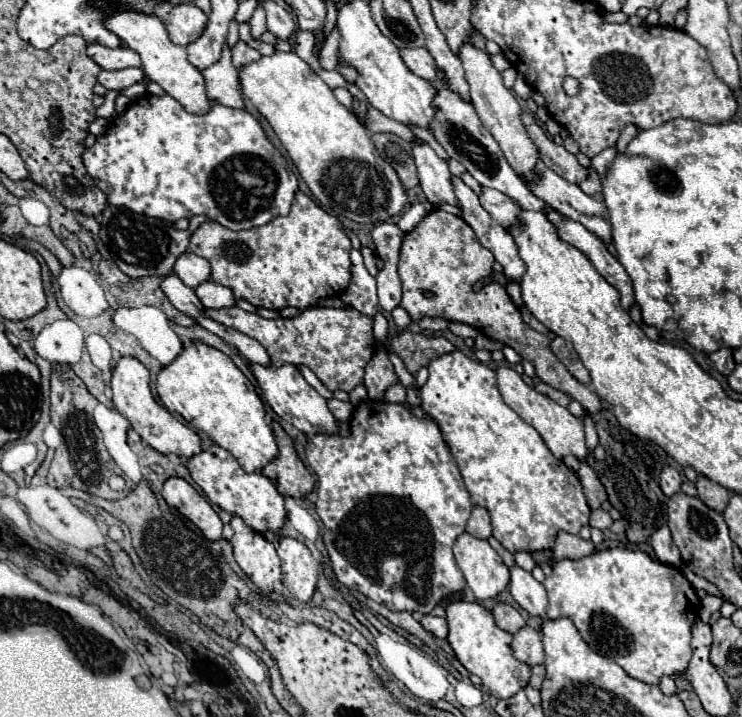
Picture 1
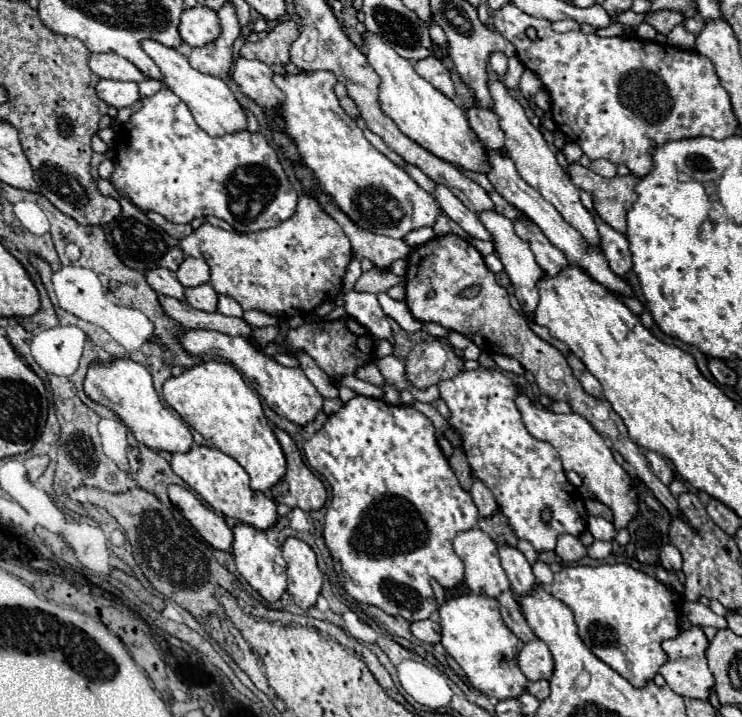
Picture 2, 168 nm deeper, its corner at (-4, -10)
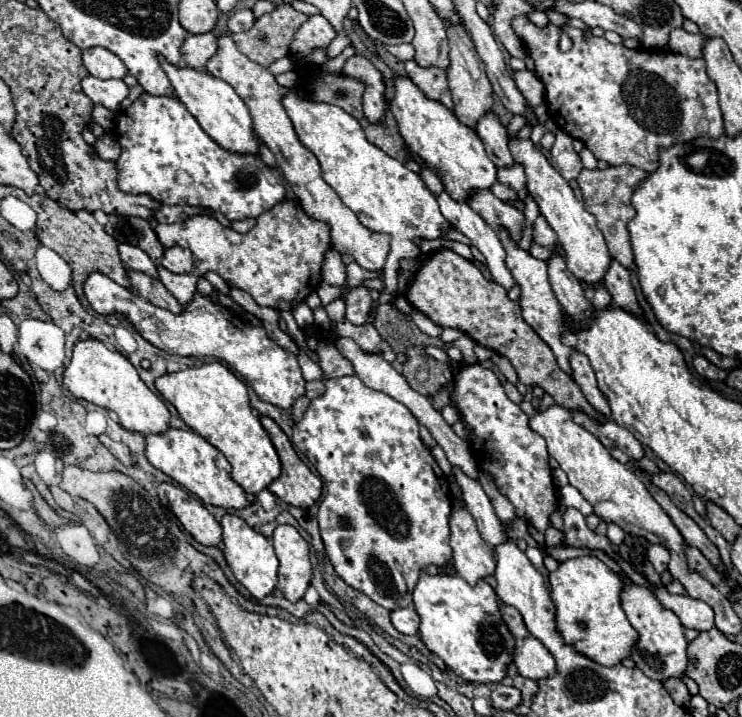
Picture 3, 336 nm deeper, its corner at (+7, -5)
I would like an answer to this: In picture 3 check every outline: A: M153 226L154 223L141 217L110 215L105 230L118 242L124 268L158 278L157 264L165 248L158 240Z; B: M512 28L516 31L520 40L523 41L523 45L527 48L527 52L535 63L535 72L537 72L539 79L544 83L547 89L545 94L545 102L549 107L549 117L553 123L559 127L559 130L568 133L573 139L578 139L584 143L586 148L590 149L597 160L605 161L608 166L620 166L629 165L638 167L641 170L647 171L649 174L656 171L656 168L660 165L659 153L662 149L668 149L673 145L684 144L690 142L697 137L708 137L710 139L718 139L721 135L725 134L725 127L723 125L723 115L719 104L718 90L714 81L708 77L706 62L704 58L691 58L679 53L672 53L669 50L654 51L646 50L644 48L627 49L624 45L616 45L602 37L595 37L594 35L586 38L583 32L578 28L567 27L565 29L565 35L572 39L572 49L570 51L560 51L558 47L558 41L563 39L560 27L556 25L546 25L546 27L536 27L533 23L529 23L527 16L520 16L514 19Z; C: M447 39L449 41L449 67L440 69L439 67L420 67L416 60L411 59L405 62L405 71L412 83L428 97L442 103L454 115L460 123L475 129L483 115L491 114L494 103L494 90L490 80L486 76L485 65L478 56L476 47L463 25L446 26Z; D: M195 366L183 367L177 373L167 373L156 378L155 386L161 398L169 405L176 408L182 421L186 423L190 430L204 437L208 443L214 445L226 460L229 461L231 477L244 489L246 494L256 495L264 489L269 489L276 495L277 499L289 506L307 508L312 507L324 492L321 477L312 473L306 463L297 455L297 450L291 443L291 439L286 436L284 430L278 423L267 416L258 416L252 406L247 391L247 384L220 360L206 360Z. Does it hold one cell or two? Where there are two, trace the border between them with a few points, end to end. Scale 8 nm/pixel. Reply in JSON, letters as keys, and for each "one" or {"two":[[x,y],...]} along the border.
{"A":{"two":[[118,244],[120,242],[129,242],[138,246],[157,263]]},"B":"one","C":{"two":[[446,70],[449,90],[453,110]]},"D":{"two":[[259,416],[259,422],[267,432],[281,466],[280,474],[268,487]]}}

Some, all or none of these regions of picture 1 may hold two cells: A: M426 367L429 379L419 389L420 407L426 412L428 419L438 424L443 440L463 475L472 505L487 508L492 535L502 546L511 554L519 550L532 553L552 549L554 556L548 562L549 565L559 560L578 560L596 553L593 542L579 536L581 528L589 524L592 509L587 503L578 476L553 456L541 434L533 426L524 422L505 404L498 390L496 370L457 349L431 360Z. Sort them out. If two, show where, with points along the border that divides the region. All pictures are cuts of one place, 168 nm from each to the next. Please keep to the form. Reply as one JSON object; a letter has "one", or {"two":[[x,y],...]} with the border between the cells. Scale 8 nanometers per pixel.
{"A":{"two":[[578,535],[561,530],[554,537],[552,548]]}}

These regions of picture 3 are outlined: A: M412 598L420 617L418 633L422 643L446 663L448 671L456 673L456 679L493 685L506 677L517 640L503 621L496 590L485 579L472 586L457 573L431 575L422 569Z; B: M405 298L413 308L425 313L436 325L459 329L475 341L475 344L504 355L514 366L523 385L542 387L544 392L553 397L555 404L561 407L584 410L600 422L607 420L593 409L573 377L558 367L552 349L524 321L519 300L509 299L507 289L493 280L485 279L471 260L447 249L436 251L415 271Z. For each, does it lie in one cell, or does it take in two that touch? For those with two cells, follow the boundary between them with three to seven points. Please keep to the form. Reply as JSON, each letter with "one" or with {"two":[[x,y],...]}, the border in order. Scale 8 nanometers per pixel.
{"A":"one","B":"one"}

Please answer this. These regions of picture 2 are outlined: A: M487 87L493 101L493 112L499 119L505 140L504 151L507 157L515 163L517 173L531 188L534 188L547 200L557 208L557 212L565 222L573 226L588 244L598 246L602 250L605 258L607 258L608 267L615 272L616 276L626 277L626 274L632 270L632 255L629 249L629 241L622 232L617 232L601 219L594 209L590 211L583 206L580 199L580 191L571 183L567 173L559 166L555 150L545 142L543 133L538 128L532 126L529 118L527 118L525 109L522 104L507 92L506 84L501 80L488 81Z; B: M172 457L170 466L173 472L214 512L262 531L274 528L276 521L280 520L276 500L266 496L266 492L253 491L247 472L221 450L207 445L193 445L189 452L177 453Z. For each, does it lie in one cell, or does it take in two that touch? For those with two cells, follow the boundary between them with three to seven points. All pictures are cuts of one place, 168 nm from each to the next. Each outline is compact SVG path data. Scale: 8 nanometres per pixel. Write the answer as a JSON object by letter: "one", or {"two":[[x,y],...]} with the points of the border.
{"A":{"two":[[590,210],[598,231],[599,246]]},"B":"one"}

